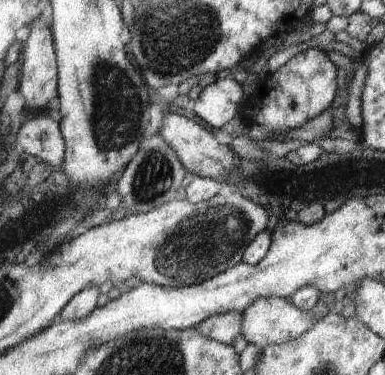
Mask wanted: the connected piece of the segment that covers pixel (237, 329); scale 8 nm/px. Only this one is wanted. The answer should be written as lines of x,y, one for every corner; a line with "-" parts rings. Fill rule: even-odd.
236,311
213,316
201,323
198,330
208,338
234,344
244,332
244,313

